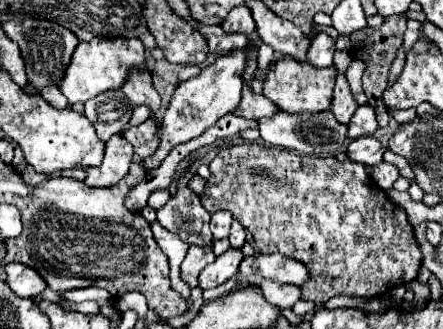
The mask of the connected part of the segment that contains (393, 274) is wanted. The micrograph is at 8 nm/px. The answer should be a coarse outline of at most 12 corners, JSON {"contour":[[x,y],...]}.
{"contour":[[221,149],[201,193],[261,253],[301,299],[413,281],[407,213],[363,165]]}

